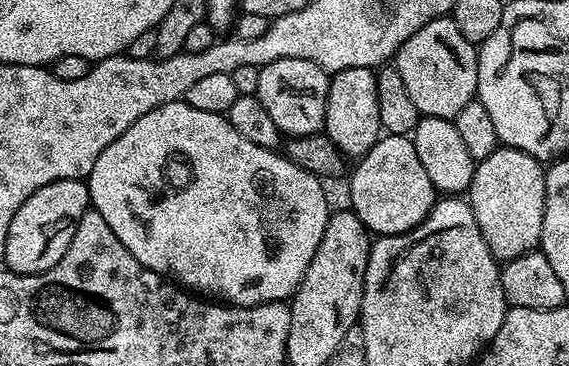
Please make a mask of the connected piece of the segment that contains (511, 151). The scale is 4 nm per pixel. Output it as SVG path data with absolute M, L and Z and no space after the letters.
M498 145L491 156L480 159L473 167L473 179L467 191L467 201L475 212L479 232L487 240L498 263L523 256L538 249L543 232L546 167L535 156L519 148Z

